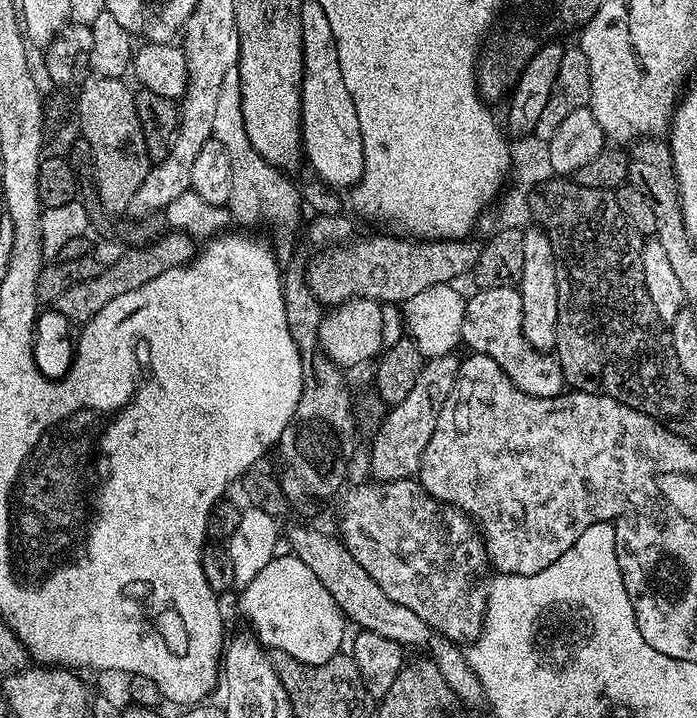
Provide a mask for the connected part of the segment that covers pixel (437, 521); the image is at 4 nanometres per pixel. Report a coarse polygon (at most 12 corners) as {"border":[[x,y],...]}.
{"border":[[419,479],[349,487],[342,541],[456,644],[480,636],[490,561]]}

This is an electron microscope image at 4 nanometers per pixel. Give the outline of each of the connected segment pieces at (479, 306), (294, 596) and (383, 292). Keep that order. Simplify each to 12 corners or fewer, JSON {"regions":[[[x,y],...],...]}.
{"regions":[[[515,287],[464,305],[463,347],[526,394],[559,396],[555,355],[528,347]],[[297,556],[240,594],[265,649],[303,664],[341,651],[346,617]],[[368,236],[324,246],[324,306],[400,306],[473,271],[472,238]]]}

